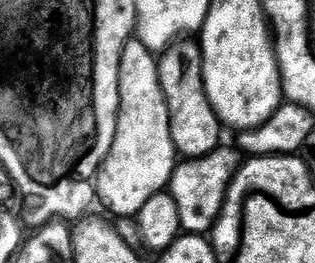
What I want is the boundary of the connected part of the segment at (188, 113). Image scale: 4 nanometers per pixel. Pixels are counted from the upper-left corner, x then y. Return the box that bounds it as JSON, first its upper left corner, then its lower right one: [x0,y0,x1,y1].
[155,44,220,159]

